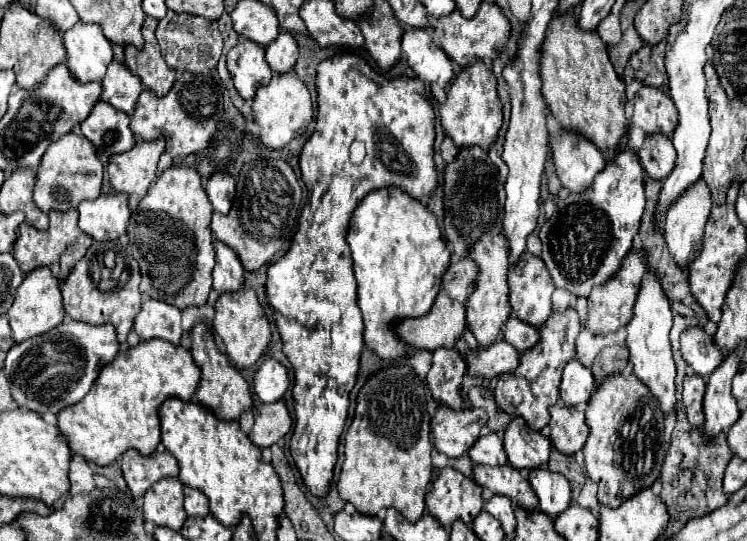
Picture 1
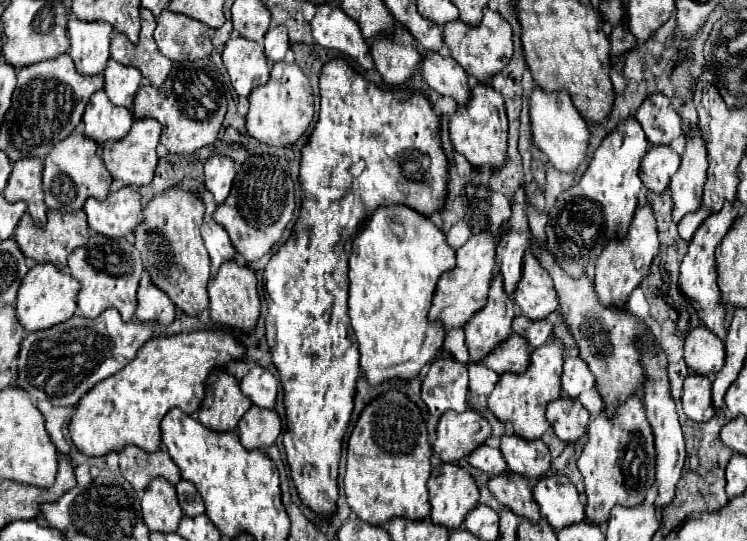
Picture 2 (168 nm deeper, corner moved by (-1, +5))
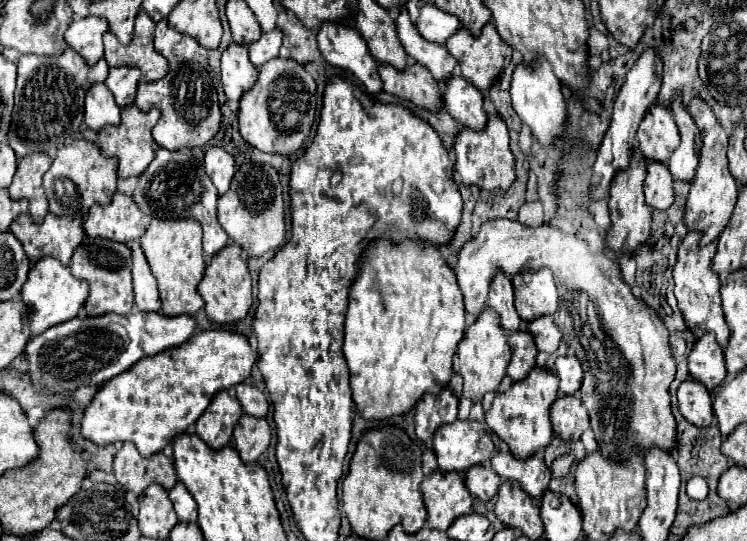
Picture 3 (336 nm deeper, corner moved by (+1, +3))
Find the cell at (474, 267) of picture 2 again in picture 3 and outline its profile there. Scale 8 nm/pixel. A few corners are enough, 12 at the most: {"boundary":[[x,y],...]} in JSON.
{"boundary":[[490,220],[458,254],[466,312],[550,268],[602,456],[678,446],[664,322],[576,234]]}

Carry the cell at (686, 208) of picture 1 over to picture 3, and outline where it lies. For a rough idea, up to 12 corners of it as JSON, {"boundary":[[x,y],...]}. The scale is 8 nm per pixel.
{"boundary":[[682,98],[674,114],[682,142],[668,162],[674,180],[690,182],[698,168],[700,136]]}

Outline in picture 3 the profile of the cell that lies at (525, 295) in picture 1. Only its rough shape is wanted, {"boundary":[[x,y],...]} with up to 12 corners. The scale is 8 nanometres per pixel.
{"boundary":[[548,268],[512,278],[514,304],[532,322],[558,310]]}

